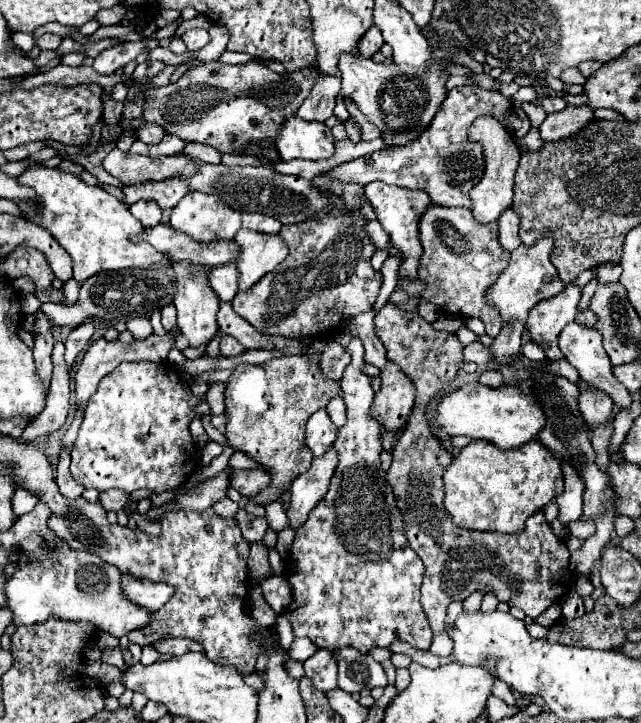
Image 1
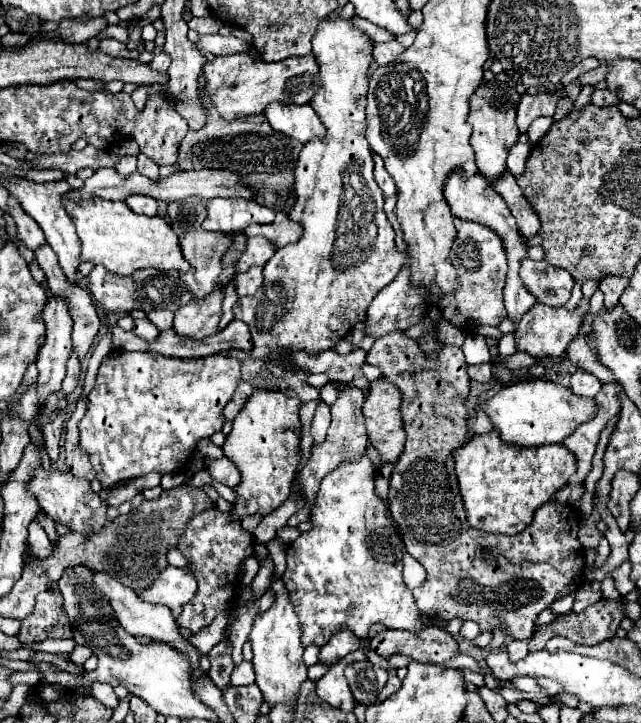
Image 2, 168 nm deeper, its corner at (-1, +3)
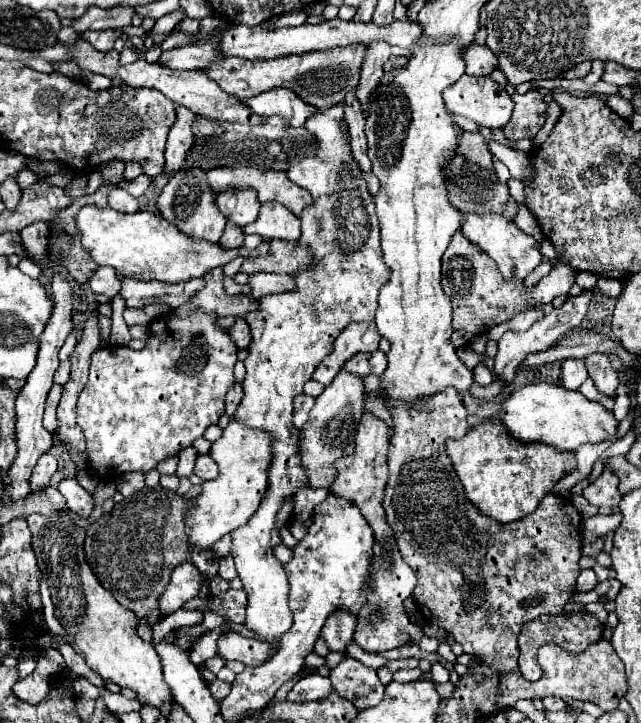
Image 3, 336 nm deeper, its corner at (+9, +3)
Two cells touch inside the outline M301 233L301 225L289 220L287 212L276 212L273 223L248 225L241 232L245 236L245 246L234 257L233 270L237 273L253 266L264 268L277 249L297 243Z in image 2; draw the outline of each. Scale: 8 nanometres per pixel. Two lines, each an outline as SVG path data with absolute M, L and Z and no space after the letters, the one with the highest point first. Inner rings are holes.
M276 212L276 218L273 223L248 225L241 232L241 234L248 237L264 237L271 241L277 249L297 243L301 233L303 233L301 225L289 220L287 212Z
M245 236L244 250L234 257L233 270L244 272L250 267L259 266L264 268L266 262L273 257L277 247L271 241L261 236Z

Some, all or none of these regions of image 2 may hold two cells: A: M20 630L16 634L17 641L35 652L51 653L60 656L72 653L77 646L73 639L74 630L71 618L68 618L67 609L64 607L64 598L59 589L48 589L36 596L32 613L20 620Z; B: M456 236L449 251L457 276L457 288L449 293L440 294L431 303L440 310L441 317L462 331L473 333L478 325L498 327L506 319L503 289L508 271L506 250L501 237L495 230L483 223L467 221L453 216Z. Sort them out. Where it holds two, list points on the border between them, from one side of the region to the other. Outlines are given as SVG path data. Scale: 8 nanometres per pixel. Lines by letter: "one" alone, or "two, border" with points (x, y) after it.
A: two, border (72, 637), (45, 638), (25, 645)
B: one

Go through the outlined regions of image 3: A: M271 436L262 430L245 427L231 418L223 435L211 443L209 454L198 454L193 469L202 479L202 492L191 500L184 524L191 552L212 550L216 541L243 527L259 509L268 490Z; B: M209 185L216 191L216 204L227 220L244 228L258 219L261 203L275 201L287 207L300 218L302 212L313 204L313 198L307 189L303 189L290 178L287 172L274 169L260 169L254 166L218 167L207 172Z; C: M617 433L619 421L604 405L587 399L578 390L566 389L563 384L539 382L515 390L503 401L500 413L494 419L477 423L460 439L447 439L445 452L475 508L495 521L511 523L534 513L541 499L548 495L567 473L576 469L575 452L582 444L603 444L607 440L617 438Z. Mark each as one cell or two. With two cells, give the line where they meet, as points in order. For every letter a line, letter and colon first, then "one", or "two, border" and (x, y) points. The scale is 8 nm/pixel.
A: two, border (209, 454), (217, 465), (218, 473), (216, 477), (203, 481)
B: two, border (217, 194), (229, 187), (250, 186), (261, 202)
C: two, border (494, 418), (501, 420), (506, 430), (522, 442), (544, 442), (558, 450), (574, 452)

